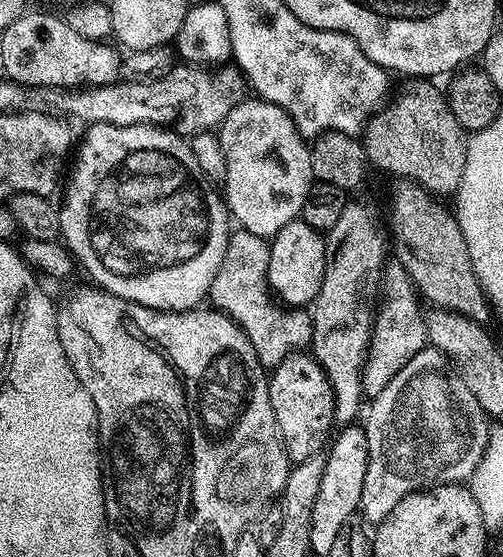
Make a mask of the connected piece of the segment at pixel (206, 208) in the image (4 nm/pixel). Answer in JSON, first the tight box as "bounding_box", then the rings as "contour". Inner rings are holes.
{"bounding_box":[59,124,231,312],"contour":[[[91,124],[84,129],[85,137],[80,137],[75,148],[75,159],[72,161],[73,173],[69,176],[69,185],[65,188],[65,201],[59,204],[61,218],[60,239],[72,252],[74,261],[89,271],[94,285],[106,292],[115,294],[124,300],[153,308],[156,312],[188,312],[196,309],[200,300],[204,301],[209,294],[209,287],[219,270],[219,262],[223,262],[223,254],[229,245],[231,235],[231,216],[222,193],[199,170],[199,162],[195,162],[195,154],[191,154],[189,140],[176,132],[162,128],[156,124],[132,124],[131,126],[115,126],[114,124]]]}

